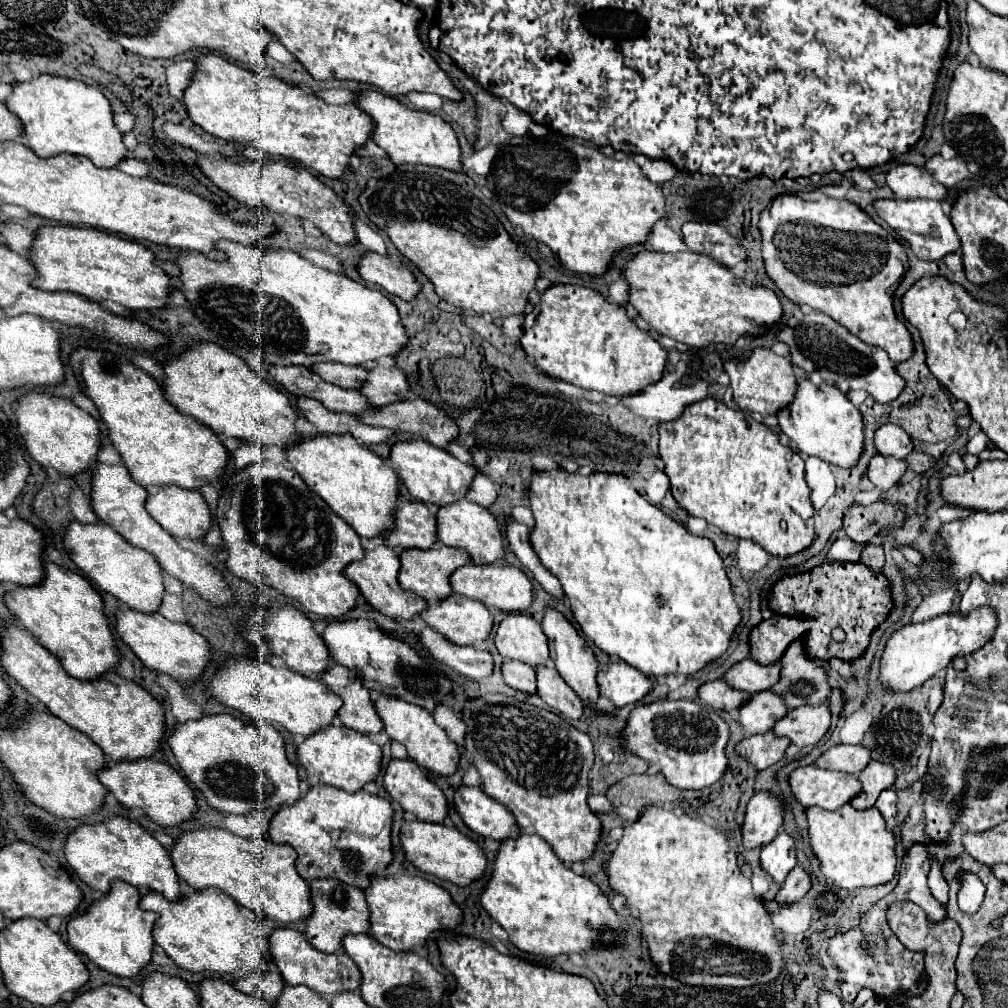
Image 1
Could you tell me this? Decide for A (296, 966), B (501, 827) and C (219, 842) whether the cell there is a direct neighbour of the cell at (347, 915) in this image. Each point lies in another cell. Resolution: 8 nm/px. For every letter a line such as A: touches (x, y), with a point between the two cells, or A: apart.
A: touches (318, 949)
B: apart
C: touches (310, 899)

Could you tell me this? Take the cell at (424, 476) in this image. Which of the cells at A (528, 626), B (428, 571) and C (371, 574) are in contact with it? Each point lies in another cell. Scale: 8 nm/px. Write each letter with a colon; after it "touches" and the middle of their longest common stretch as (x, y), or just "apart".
A: apart
B: apart
C: apart

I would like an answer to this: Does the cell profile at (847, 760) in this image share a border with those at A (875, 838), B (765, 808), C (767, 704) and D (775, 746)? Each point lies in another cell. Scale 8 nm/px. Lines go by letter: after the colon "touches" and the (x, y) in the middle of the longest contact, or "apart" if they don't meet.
A: apart
B: apart
C: apart
D: apart

